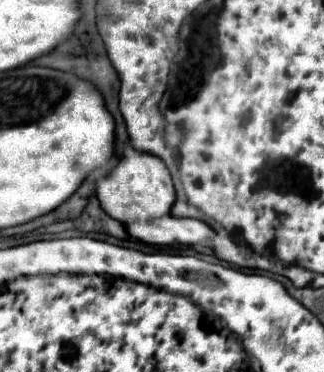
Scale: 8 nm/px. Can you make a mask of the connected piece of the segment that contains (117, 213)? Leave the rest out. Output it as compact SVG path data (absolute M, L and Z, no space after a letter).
M127 147L125 157L121 159L121 163L101 181L97 181L97 197L101 201L101 207L105 209L107 215L111 215L113 219L121 221L121 223L139 223L139 221L149 221L149 219L159 219L159 217L167 217L171 215L171 207L175 205L175 187L171 181L171 175L165 167L165 163L159 157L151 157L147 153L139 153L133 147Z

